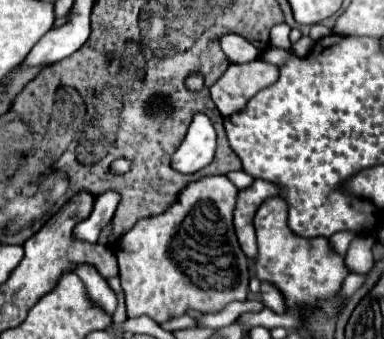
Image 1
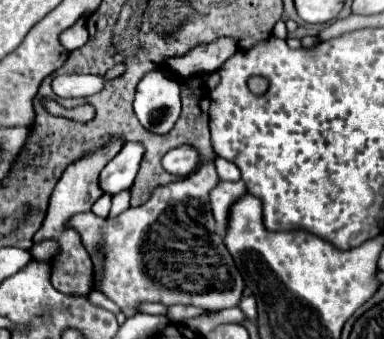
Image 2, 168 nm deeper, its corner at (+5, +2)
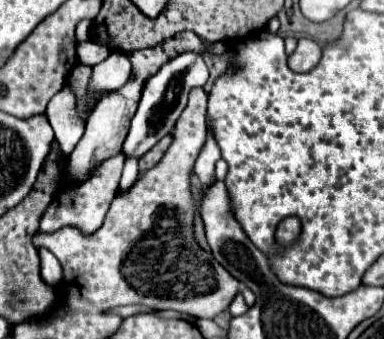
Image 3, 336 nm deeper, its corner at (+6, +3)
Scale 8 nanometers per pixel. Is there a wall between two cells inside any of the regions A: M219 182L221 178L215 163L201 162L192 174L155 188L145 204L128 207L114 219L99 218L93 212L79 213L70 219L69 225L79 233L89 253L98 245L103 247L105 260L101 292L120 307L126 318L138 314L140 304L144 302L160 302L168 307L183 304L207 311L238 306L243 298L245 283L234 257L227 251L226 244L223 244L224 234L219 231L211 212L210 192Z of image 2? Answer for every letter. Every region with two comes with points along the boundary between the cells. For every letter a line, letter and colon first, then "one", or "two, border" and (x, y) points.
A: one

